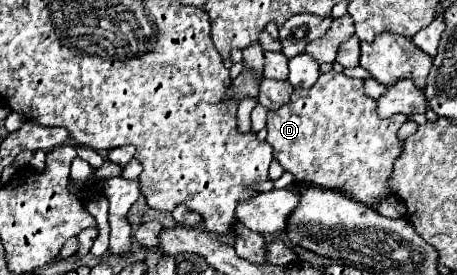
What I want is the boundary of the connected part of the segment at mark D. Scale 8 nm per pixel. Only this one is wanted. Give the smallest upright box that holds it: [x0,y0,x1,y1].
[267,73,407,205]

